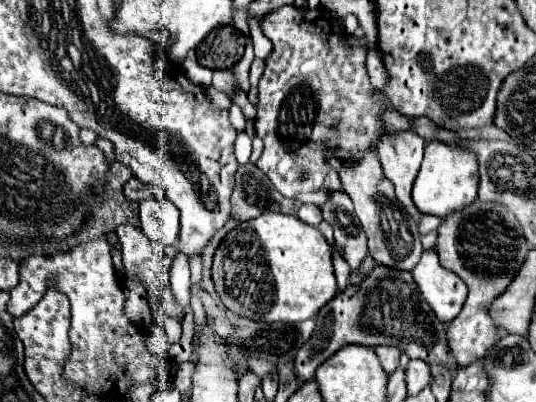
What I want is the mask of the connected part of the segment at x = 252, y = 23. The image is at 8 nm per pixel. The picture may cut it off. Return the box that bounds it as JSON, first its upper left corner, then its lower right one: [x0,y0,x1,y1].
[249,18,273,60]

